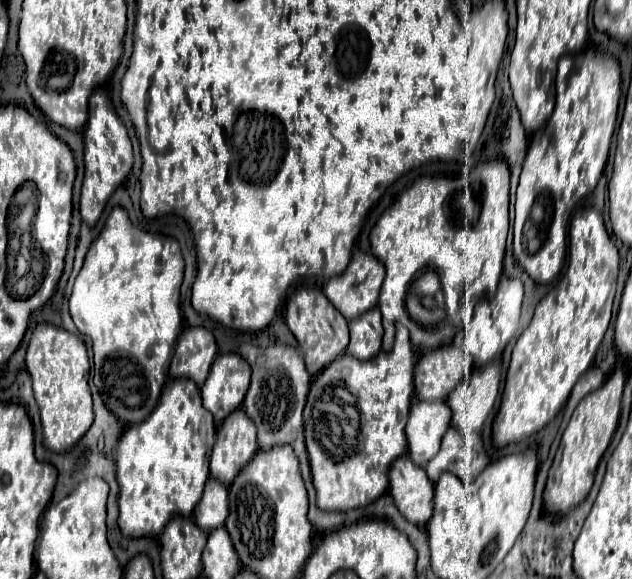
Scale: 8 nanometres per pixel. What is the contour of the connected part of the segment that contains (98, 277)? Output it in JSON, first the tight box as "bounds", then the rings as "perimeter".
{"bounds":[69,207,183,425],"perimeter":[[[115,207],[105,221],[101,235],[93,241],[83,269],[79,271],[73,293],[69,299],[69,311],[77,329],[93,339],[95,377],[93,383],[99,389],[109,411],[123,423],[135,425],[145,421],[161,395],[165,373],[181,333],[181,309],[179,287],[183,281],[183,257],[179,243],[171,237],[153,235],[137,229],[123,207]]]}

